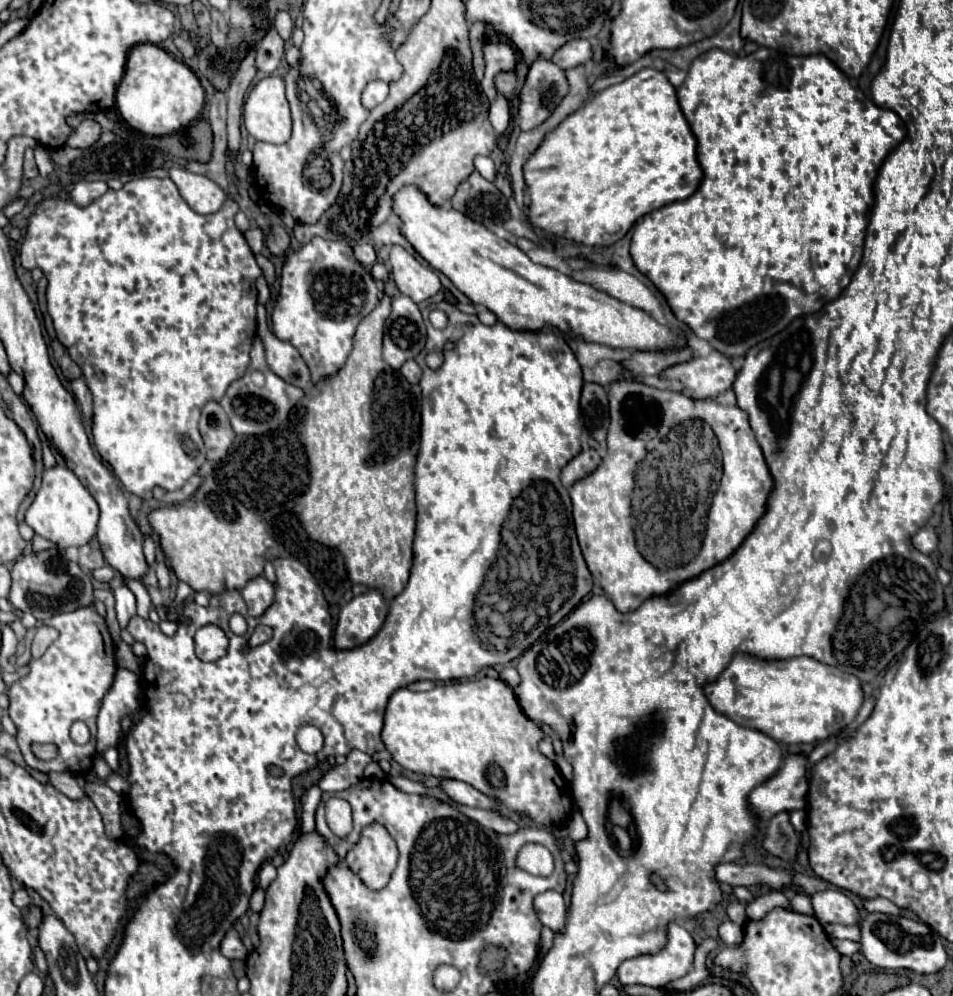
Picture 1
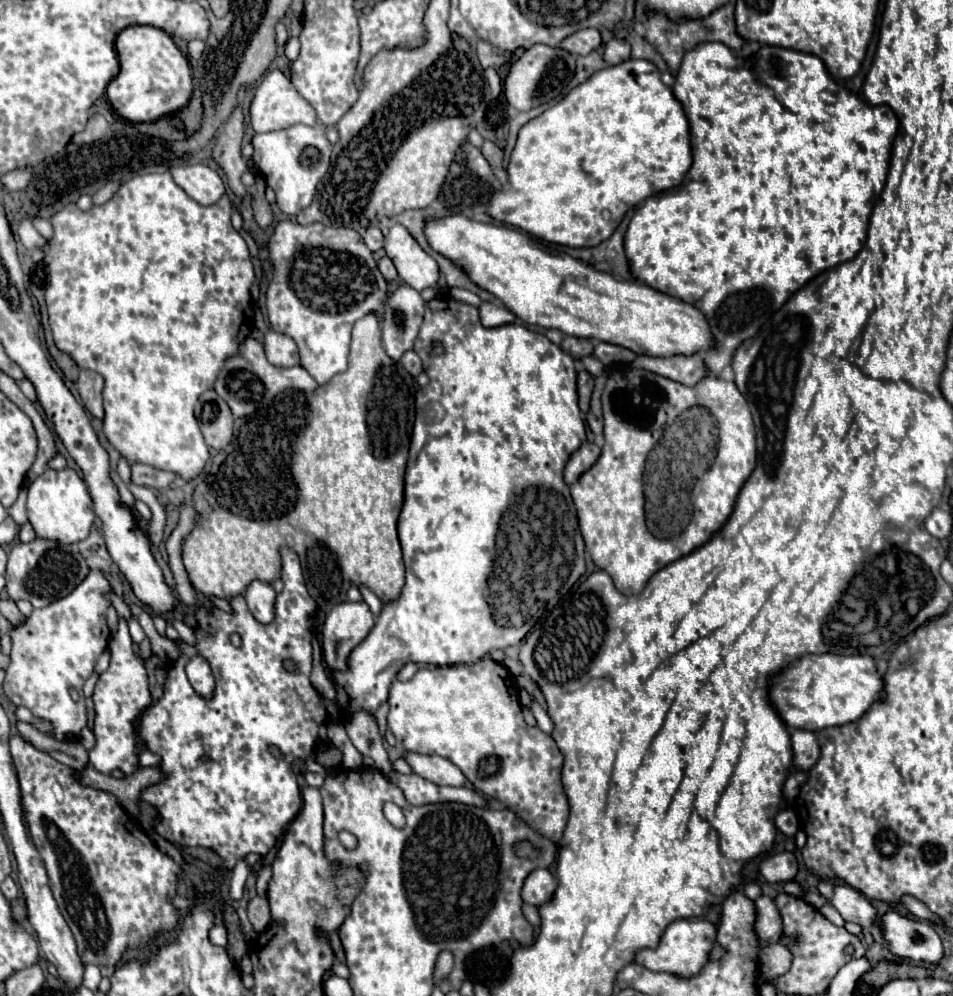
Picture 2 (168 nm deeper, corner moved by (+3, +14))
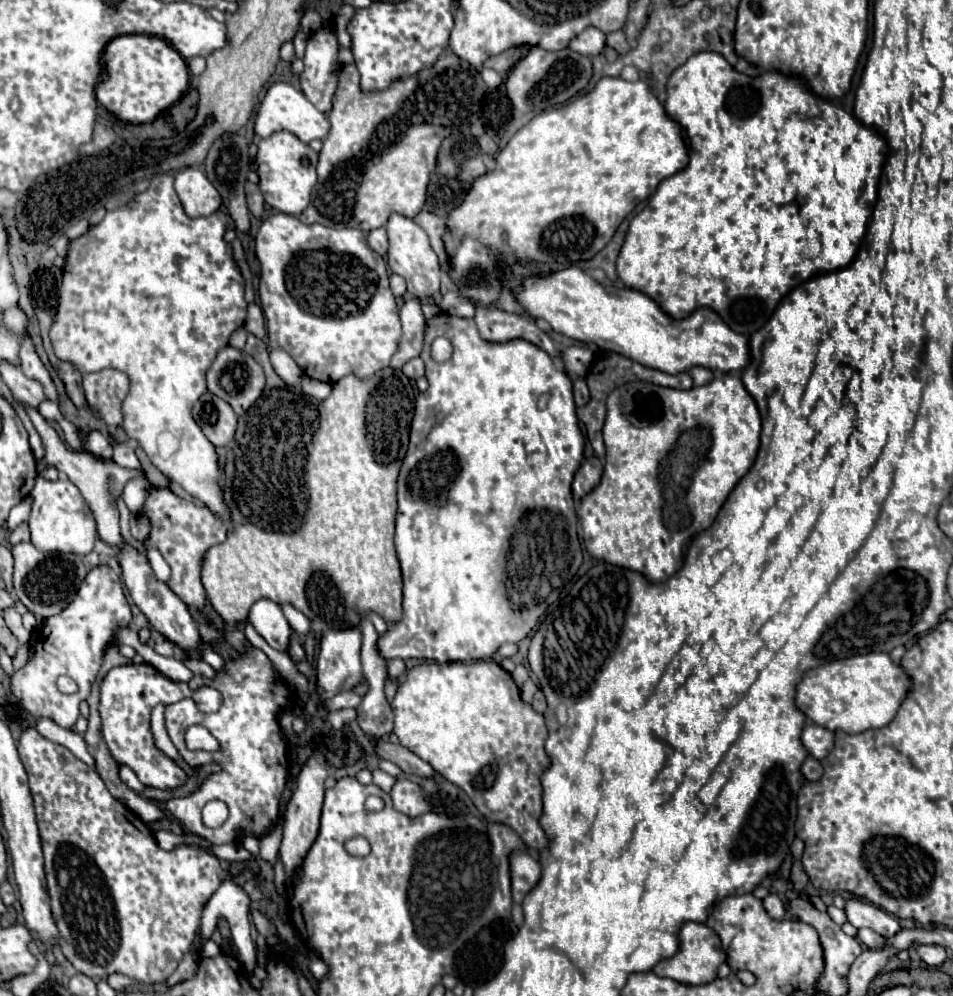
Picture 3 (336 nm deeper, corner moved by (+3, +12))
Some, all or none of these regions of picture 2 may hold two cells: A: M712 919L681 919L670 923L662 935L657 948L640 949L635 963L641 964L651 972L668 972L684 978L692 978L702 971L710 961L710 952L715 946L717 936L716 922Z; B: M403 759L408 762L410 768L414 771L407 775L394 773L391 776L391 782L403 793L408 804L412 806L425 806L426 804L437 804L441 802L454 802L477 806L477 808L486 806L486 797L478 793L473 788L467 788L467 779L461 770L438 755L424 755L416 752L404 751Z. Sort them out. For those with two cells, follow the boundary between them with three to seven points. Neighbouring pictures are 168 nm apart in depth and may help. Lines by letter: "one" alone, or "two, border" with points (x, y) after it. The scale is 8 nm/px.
A: one
B: two, border (412, 773), (421, 775), (440, 785), (463, 786)

